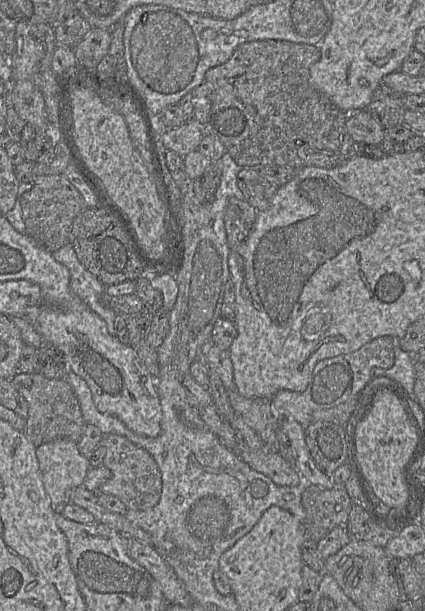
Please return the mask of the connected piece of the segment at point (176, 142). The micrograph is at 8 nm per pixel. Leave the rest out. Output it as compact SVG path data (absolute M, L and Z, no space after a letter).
M191 119L184 125L165 131L161 135L161 141L166 150L172 150L181 157L198 150L198 146L204 136L204 127Z

